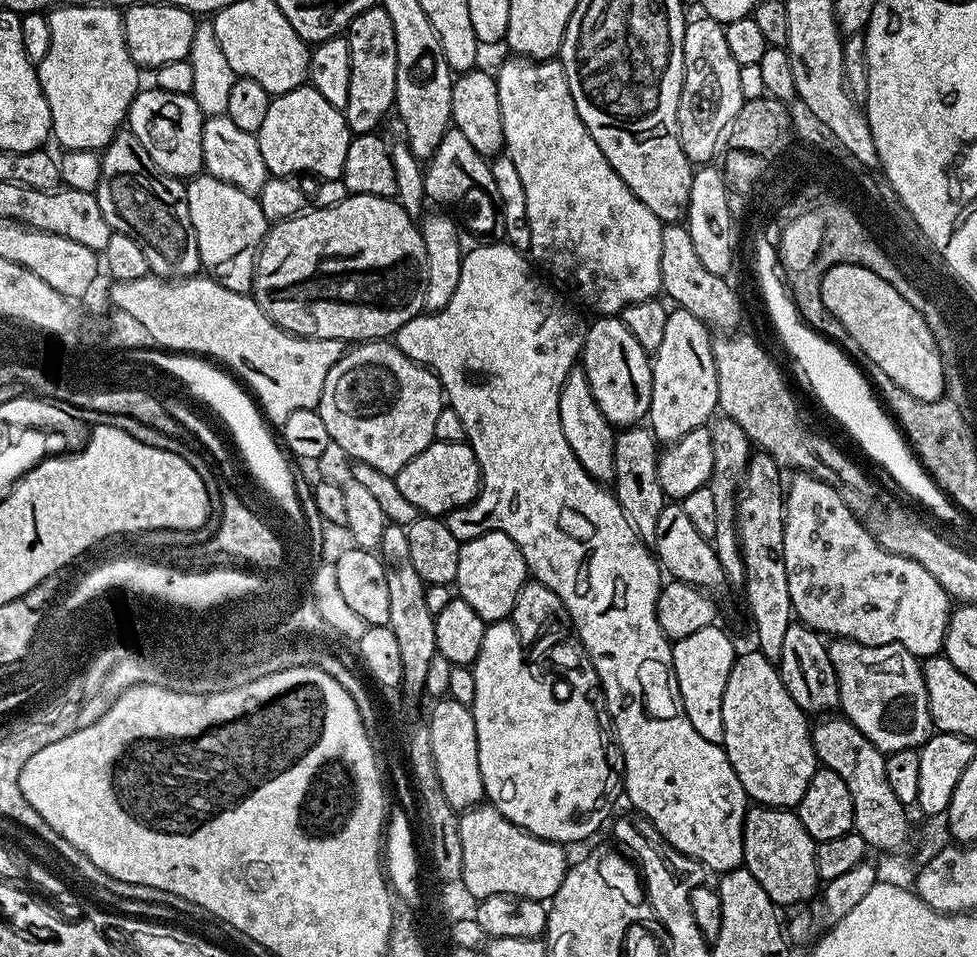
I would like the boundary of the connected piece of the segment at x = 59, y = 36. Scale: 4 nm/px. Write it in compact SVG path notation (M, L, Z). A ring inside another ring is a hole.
M68 4L53 8L47 13L50 22L50 50L46 58L38 61L40 85L46 94L52 119L52 136L61 144L61 149L103 150L121 131L127 121L128 111L134 102L136 93L141 91L141 69L137 68L130 50L126 50L124 41L124 18L121 9L107 8L104 4Z

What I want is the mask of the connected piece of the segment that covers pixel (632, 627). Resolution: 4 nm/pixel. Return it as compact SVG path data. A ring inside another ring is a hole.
M484 242L476 249L465 251L462 262L462 275L458 278L458 290L454 290L454 298L446 302L446 306L440 312L425 311L419 316L410 318L406 326L402 326L396 331L394 343L406 358L414 362L423 364L426 368L431 368L432 373L440 379L440 384L444 388L447 407L462 418L462 430L464 431L467 443L478 450L480 458L480 492L471 500L465 508L459 508L449 512L446 523L450 534L460 541L473 540L487 532L501 532L506 534L522 550L522 558L526 562L531 579L542 582L542 586L550 586L558 598L562 598L564 609L568 612L568 619L571 627L576 627L576 632L580 635L579 647L590 658L594 670L600 679L600 686L604 690L604 706L608 709L608 714L612 718L614 729L614 739L620 749L620 754L624 762L624 774L622 777L622 792L633 804L635 811L666 838L674 850L702 862L705 868L711 870L713 874L723 874L732 872L735 868L741 867L744 862L744 847L742 846L742 830L744 829L744 815L748 813L750 801L742 790L742 782L738 782L738 774L734 774L734 766L730 766L730 758L726 758L723 747L714 742L706 742L694 726L684 716L684 707L680 705L680 691L676 675L672 669L672 644L668 635L658 626L658 594L662 583L662 569L659 560L656 559L653 549L637 534L636 528L630 526L630 518L622 514L622 506L618 506L615 495L601 481L595 480L574 458L574 450L570 450L570 442L566 442L566 434L562 434L562 418L558 418L558 398L570 370L577 367L584 351L584 339L588 333L588 324L583 320L554 289L551 283L543 284L536 277L537 269L530 263L529 257L525 253L519 252L507 242Z

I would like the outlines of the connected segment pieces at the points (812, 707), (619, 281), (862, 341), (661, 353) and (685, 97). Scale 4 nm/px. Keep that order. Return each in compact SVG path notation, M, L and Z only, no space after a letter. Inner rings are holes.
M799 622L792 623L786 630L786 642L782 646L778 667L782 686L786 686L786 694L798 702L805 714L828 714L839 709L838 678L834 674L834 662L830 662L828 645L821 633L813 632Z
M511 58L501 66L500 72L495 73L498 86L498 106L502 106L502 130L504 131L504 147L506 155L514 162L518 174L522 177L522 186L526 189L526 218L530 222L530 256L541 269L545 268L553 281L561 280L568 284L568 288L588 308L593 308L600 316L614 316L626 306L634 302L651 300L661 291L662 282L662 230L664 224L638 198L633 194L626 182L618 178L618 174L606 162L606 154L598 150L598 142L590 138L590 130L578 118L578 106L574 106L574 94L570 94L570 82L566 82L566 70L560 65L559 59L554 60L525 60L523 58Z
M835 264L833 268L826 270L822 278L822 302L826 302L826 310L830 310L830 314L834 314L838 322L842 322L842 326L846 326L850 338L858 346L862 346L862 350L866 350L866 358L870 358L870 362L874 362L878 370L886 374L886 378L920 400L937 400L943 396L944 359L940 357L934 334L930 326L926 326L926 318L922 318L922 314L918 314L918 310L914 310L914 306L906 302L903 294L894 290L890 282L886 282L886 278L857 264Z
M673 307L669 311L662 343L651 357L652 393L646 424L656 435L657 441L672 444L690 434L690 430L705 427L713 419L720 403L718 370L714 366L712 353L713 339L708 325L694 318L694 314L685 308Z
M700 14L697 20L689 19L684 26L682 38L682 50L684 51L684 85L678 102L678 134L680 145L686 154L686 158L693 165L704 166L716 152L724 131L733 127L733 120L743 106L745 99L739 86L740 64L730 58L730 50L726 43L724 25L719 24L714 18Z

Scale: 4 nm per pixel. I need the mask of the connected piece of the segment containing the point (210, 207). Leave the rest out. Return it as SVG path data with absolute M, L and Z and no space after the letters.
M201 174L187 181L186 202L190 206L190 226L194 226L194 238L198 238L201 269L213 280L226 286L226 290L251 293L256 255L260 253L260 244L270 227L270 222L262 214L259 199L238 190L238 186L230 186L230 182L222 182L213 176Z

